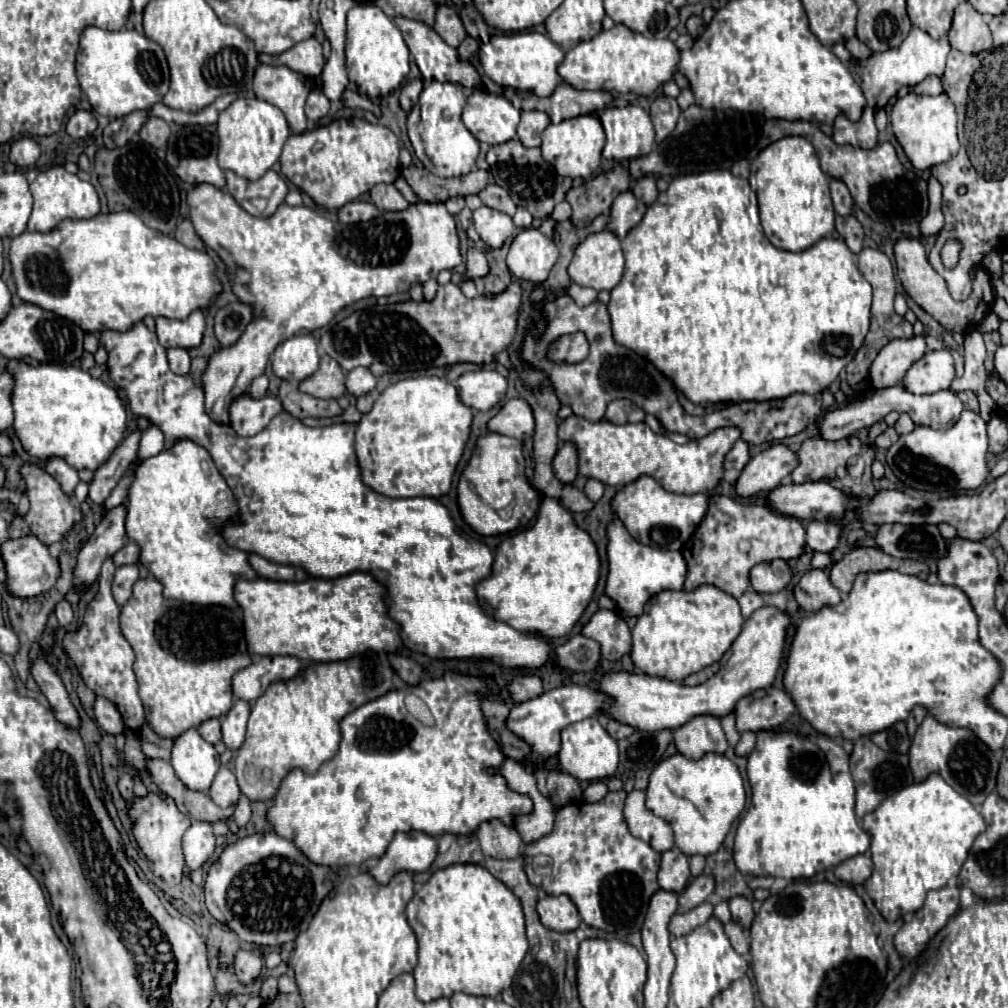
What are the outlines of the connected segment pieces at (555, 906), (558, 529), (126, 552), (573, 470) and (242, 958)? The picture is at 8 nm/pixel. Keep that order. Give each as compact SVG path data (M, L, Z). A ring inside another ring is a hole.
M546 896L536 908L540 922L556 932L572 932L580 926L580 914L568 896Z
M544 498L534 526L508 536L498 546L492 576L478 582L476 594L480 604L490 614L496 614L498 620L510 624L512 628L522 632L538 632L548 638L560 638L568 636L574 624L584 614L586 606L594 596L598 578L600 578L600 556L590 534L574 524L572 514L558 500Z
M128 540L128 544L126 544L120 552L116 552L116 554L112 556L112 560L114 560L114 566L138 564L138 560L140 560L140 546L138 546L136 542Z
M566 442L554 456L552 460L552 470L558 480L562 482L572 482L578 474L578 454L574 444Z
M238 950L234 960L234 974L242 984L252 984L262 972L262 958L248 950Z

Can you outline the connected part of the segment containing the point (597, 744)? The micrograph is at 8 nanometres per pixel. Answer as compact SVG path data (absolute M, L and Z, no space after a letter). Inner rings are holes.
M586 718L562 730L562 748L560 748L558 760L560 760L562 770L566 770L568 774L572 774L574 778L582 782L612 778L618 768L618 744L602 728L598 718Z

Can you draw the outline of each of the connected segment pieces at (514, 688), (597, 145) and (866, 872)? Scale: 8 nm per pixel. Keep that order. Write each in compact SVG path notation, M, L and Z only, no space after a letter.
M516 676L510 682L510 694L516 702L526 702L544 692L542 688L542 678L540 676Z
M584 114L570 120L562 120L560 124L550 124L542 132L542 156L548 160L560 176L570 178L588 178L600 166L602 148L604 148L604 128L598 116Z
M860 854L860 856L848 858L842 864L838 864L834 868L834 876L842 882L848 882L848 884L862 884L868 880L872 870L874 870L872 858L866 854Z

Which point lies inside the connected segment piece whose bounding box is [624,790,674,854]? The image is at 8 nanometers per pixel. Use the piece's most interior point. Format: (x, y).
(643, 824)

